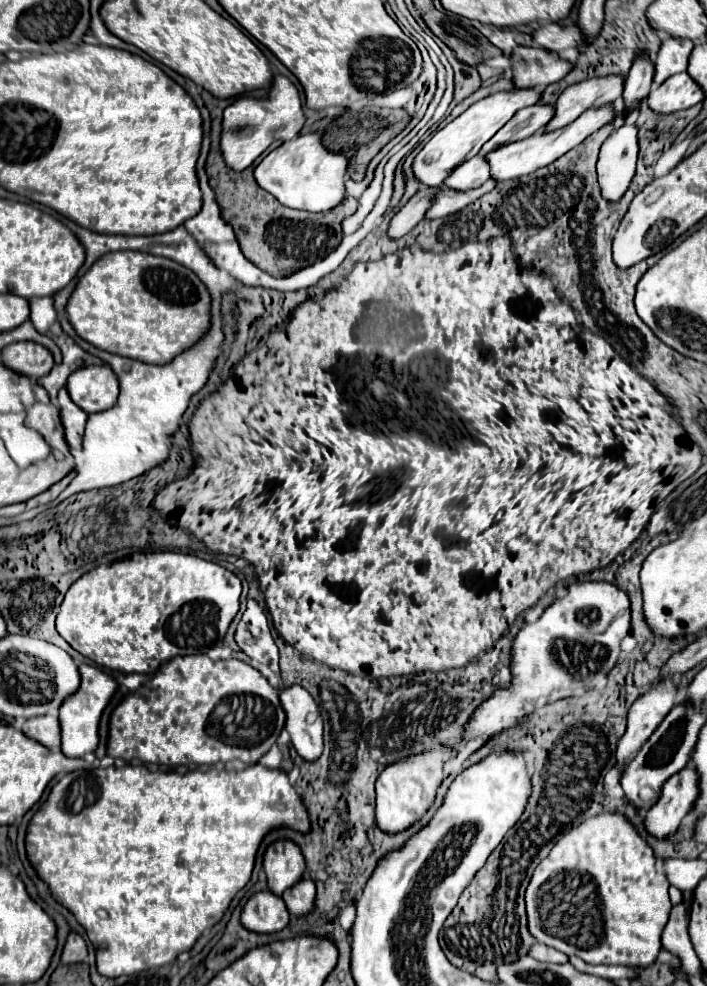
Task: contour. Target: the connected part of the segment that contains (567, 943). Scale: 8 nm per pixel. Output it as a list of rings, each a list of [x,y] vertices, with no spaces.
[[[604,812],[566,832],[534,870],[526,888],[528,932],[536,942],[552,946],[568,956],[580,956],[588,964],[650,966],[662,952],[660,934],[672,908],[668,888],[670,882],[666,874],[656,870],[652,848],[630,820],[618,812]]]

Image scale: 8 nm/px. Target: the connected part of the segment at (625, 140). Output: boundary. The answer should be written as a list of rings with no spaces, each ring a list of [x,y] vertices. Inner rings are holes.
[[[624,124],[616,128],[600,148],[598,184],[604,200],[616,202],[624,196],[634,178],[638,156],[636,126]]]

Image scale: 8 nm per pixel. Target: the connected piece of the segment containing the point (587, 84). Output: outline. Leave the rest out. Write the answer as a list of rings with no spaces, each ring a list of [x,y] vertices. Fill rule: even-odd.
[[[606,76],[606,78],[592,78],[580,84],[568,86],[566,92],[556,102],[556,114],[544,128],[546,132],[564,128],[572,124],[584,110],[600,108],[612,104],[616,98],[622,96],[624,78],[622,76]]]

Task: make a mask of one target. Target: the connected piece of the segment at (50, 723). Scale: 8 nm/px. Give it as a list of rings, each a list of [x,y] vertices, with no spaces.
[[[38,716],[24,722],[22,732],[50,750],[60,750],[60,722],[56,716]]]

